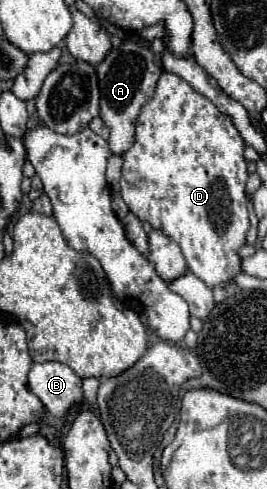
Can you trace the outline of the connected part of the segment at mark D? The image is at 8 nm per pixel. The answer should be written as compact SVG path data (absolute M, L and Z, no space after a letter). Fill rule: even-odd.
M164 71L154 97L142 107L136 121L132 147L122 153L122 199L140 221L150 223L158 231L162 229L164 235L180 245L188 271L202 279L210 289L216 285L228 285L230 279L240 273L238 249L244 245L250 225L248 197L244 193L248 179L244 147L246 143L238 129L234 129L230 117L226 117L212 101L196 93L182 77Z

